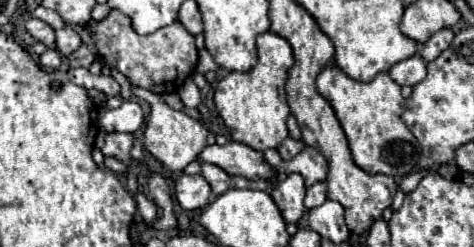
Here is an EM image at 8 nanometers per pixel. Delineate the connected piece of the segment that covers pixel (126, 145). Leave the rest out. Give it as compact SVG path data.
M102 133L106 139L106 145L102 149L104 157L114 157L122 161L126 167L130 165L130 149L134 143L134 137L128 133Z

